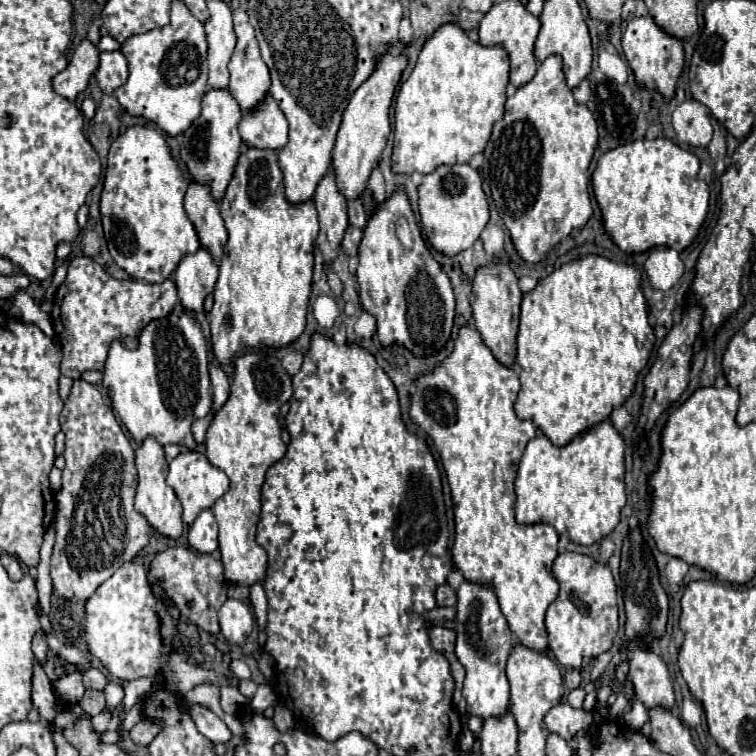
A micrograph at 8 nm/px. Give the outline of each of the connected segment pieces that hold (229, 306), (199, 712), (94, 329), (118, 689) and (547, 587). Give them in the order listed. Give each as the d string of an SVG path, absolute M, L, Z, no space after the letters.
M247 147L237 165L233 179L219 203L221 217L229 231L229 241L219 265L219 279L215 285L215 301L209 313L213 353L219 363L227 363L235 357L243 345L271 345L281 347L293 343L305 329L305 315L311 295L313 279L313 253L315 237L319 233L315 203L311 199L303 203L291 203L285 195L283 173L279 169L277 151Z
M187 705L187 707L189 707L189 713L191 713L193 721L195 721L195 727L209 741L227 743L233 737L231 731L227 729L227 725L213 711L209 711L207 707L201 707L201 705Z
M89 257L71 259L67 279L57 289L51 311L53 329L63 347L61 373L71 379L79 379L79 375L87 369L101 371L113 339L121 339L125 347L135 347L141 329L149 321L169 315L177 299L177 287L171 277L159 285L133 279L117 281Z
M115 681L109 683L105 687L105 701L107 701L107 705L105 705L103 711L113 711L115 707L119 707L121 699L123 699L123 687L121 687L121 683L115 683Z
M463 325L457 333L451 355L439 365L435 365L433 371L419 375L415 387L417 391L411 395L409 415L433 439L441 455L453 495L455 520L455 541L451 549L453 563L457 565L457 569L463 571L465 579L493 585L499 597L501 611L507 617L513 635L519 637L519 641L525 647L547 651L547 633L543 619L545 619L545 609L555 601L559 591L559 583L551 573L553 561L559 553L557 551L559 535L555 527L547 523L521 525L515 521L513 481L523 449L527 447L527 441L535 437L535 425L531 421L519 419L513 411L513 403L519 391L519 377L511 367L499 363L493 357L491 349L483 343L481 333L475 327Z

